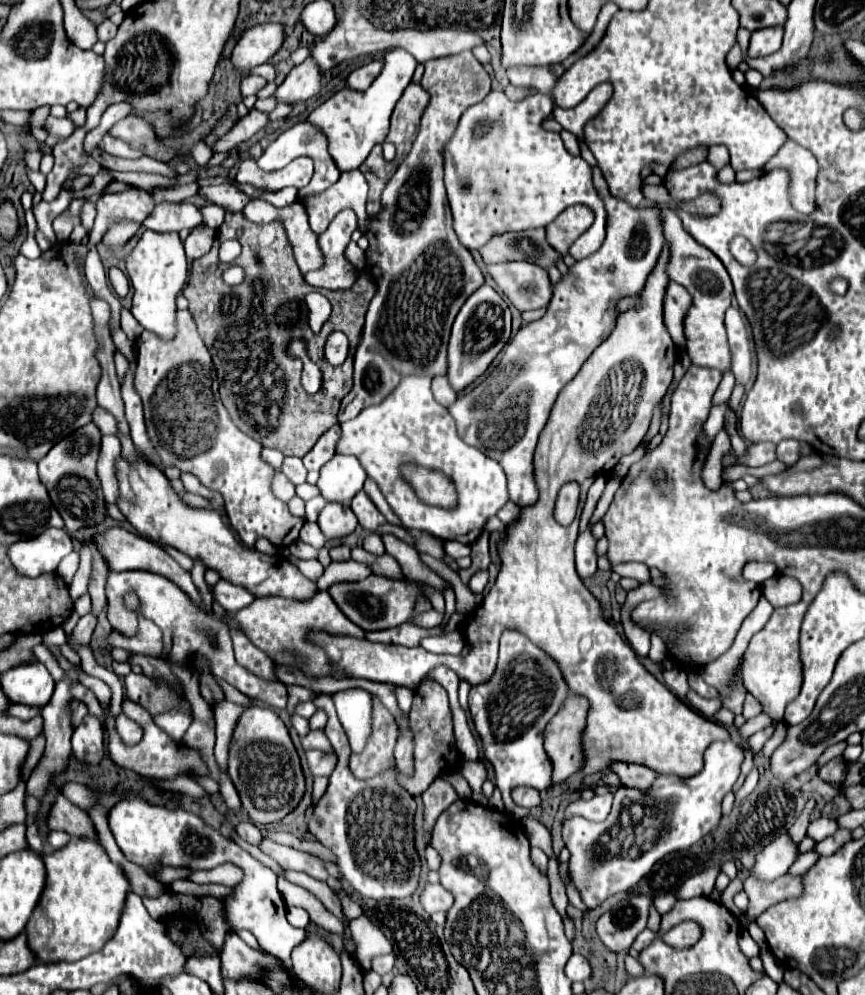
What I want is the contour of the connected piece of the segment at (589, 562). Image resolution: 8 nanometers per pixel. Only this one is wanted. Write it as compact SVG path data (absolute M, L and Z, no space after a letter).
M590 526L586 532L582 532L576 540L576 570L580 574L580 578L588 578L596 572L596 554L594 554L594 546L596 540L590 532Z

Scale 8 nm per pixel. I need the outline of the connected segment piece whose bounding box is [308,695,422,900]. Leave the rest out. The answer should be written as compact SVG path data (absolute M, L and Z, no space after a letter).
M322 695L314 700L317 708L322 708L328 714L326 724L326 736L332 742L332 748L338 754L338 764L336 770L330 774L328 788L324 796L312 804L312 818L308 822L310 832L326 846L330 848L336 858L338 858L338 868L342 872L342 880L350 882L354 890L360 892L360 896L382 900L382 898L408 898L416 892L418 882L420 882L420 870L422 870L422 860L416 852L414 844L414 814L416 814L416 800L410 796L400 784L398 784L398 770L384 772L384 776L376 776L370 780L358 780L348 768L348 758L352 754L348 736L344 732L336 709L330 695Z

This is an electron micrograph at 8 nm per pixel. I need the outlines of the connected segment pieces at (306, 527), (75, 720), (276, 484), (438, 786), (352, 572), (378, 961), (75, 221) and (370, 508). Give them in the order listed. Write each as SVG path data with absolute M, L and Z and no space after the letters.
M305 522L299 534L299 540L316 549L322 548L327 542L326 537L322 534L322 531L316 522Z
M74 699L70 705L70 713L72 728L75 729L88 714L88 708L82 701Z
M276 472L274 474L274 478L272 478L272 492L280 498L280 500L284 500L284 502L288 502L296 492L294 492L294 484L282 474L282 472Z
M434 780L428 790L422 792L424 800L424 828L426 828L426 840L430 840L432 824L436 822L438 814L446 810L452 802L456 802L460 796L446 780Z
M346 560L346 562L332 562L322 578L318 580L318 590L326 590L330 584L334 582L358 582L364 580L366 576L370 576L372 570L366 564L354 562L354 560Z
M394 954L378 956L378 958L374 958L374 962L372 962L372 970L374 970L374 972L378 972L380 976L388 974L388 972L392 970L392 966L394 966Z
M74 200L74 202L70 204L70 208L68 208L64 214L60 214L60 216L54 218L52 228L54 228L54 232L56 232L58 242L68 242L70 232L74 230L74 226L80 224L80 218L78 218L80 206L82 206L82 202L80 202L80 200Z
M360 490L360 492L354 496L354 500L350 502L350 508L354 510L354 514L356 514L360 526L366 528L366 530L370 530L370 532L376 532L378 526L386 524L386 518L382 518L382 514L380 514L378 508L370 502L370 498L366 496L364 490Z

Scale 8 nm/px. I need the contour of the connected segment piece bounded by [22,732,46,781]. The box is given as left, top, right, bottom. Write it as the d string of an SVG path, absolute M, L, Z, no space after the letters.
M42 732L33 742L31 742L30 750L24 764L22 764L22 781L27 781L32 770L42 757L45 748L45 735Z

